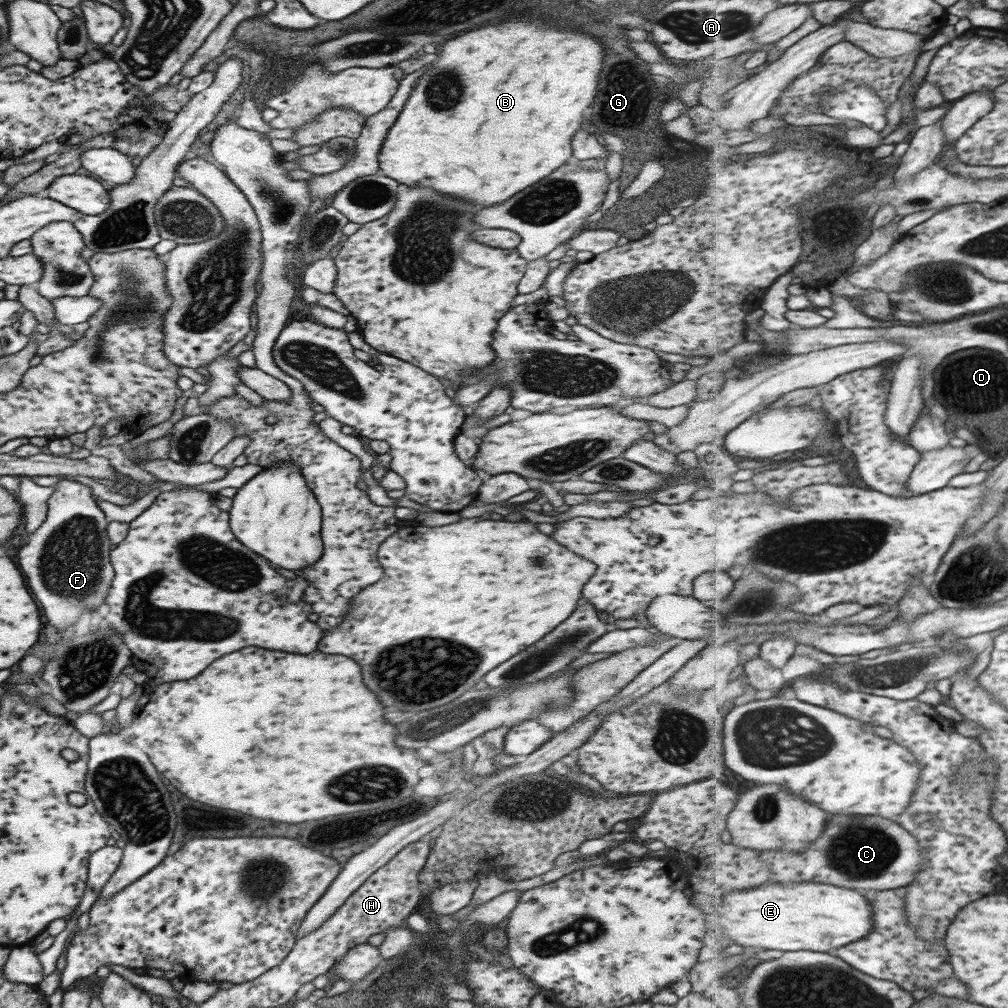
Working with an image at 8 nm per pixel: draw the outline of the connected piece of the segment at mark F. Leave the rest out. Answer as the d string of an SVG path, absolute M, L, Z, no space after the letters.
M63 476L52 487L54 491L46 502L43 524L29 536L29 542L19 548L17 562L43 616L51 626L61 630L71 626L81 610L93 610L105 604L114 575L108 557L113 546L106 535L108 521L91 498L89 487Z

